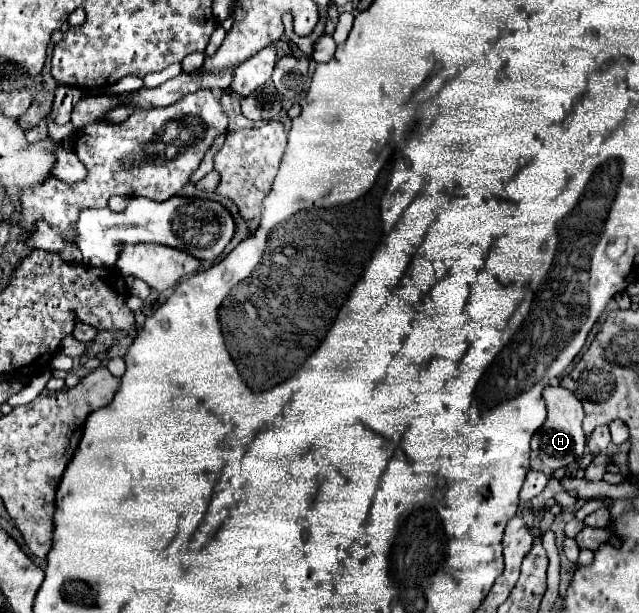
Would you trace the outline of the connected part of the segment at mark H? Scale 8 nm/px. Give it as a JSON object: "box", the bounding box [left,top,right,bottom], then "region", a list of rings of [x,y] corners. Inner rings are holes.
{"box":[531,385,585,471],"region":[[[547,385],[543,389],[543,399],[547,405],[547,421],[541,425],[541,429],[533,435],[531,439],[531,449],[539,449],[539,459],[543,461],[545,467],[549,467],[551,471],[555,469],[563,469],[571,463],[575,463],[575,459],[581,459],[585,453],[585,433],[581,429],[581,421],[583,421],[583,405],[581,401],[565,387],[557,385]]]}

